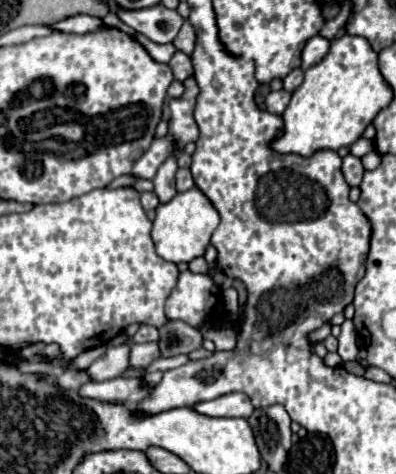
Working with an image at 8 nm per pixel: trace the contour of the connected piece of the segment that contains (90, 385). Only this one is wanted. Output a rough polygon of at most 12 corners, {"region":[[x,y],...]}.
{"region":[[140,379],[88,381],[78,395],[96,401],[128,405],[144,399],[150,389]]}

